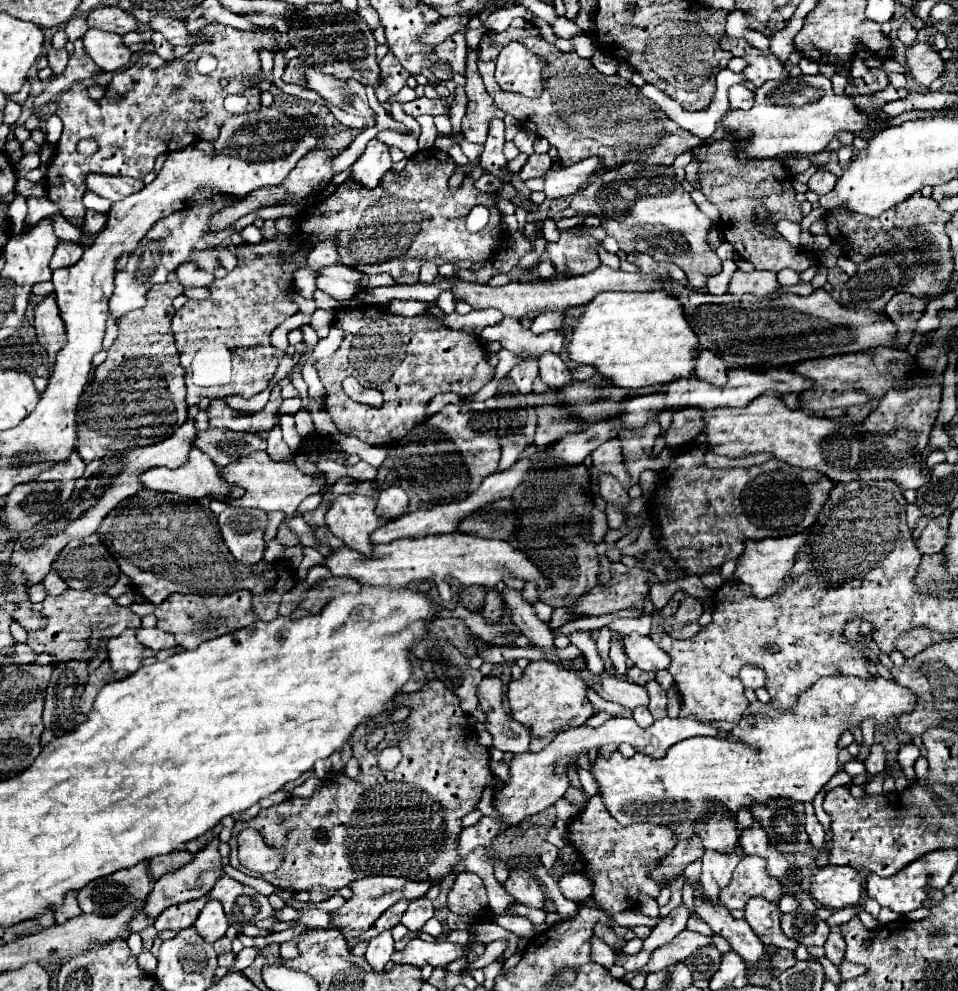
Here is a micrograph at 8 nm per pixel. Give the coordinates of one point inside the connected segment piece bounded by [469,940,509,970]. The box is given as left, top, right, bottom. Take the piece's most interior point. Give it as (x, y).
(492, 951)

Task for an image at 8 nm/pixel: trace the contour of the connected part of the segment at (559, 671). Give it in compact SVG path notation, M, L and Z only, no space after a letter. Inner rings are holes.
M577 656L575 660L571 660L569 666L559 666L559 664L553 664L553 662L531 662L523 676L519 680L511 680L509 684L509 690L507 690L507 698L509 698L509 704L511 704L511 714L517 722L525 724L531 728L531 752L539 752L543 750L553 738L557 732L565 730L565 728L573 728L573 726L583 726L591 716L593 716L593 706L587 698L587 684L585 680L581 678L581 670L585 668L585 658L583 656Z

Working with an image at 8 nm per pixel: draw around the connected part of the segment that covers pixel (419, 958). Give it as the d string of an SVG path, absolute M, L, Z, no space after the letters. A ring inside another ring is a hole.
M421 938L409 940L409 944L401 952L393 952L391 960L395 964L413 964L423 968L425 964L431 964L433 968L441 966L445 968L449 962L465 958L469 954L471 946L461 946L449 940L439 942L425 942Z

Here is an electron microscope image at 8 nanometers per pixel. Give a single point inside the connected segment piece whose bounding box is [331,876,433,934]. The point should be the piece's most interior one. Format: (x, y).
(372, 896)

